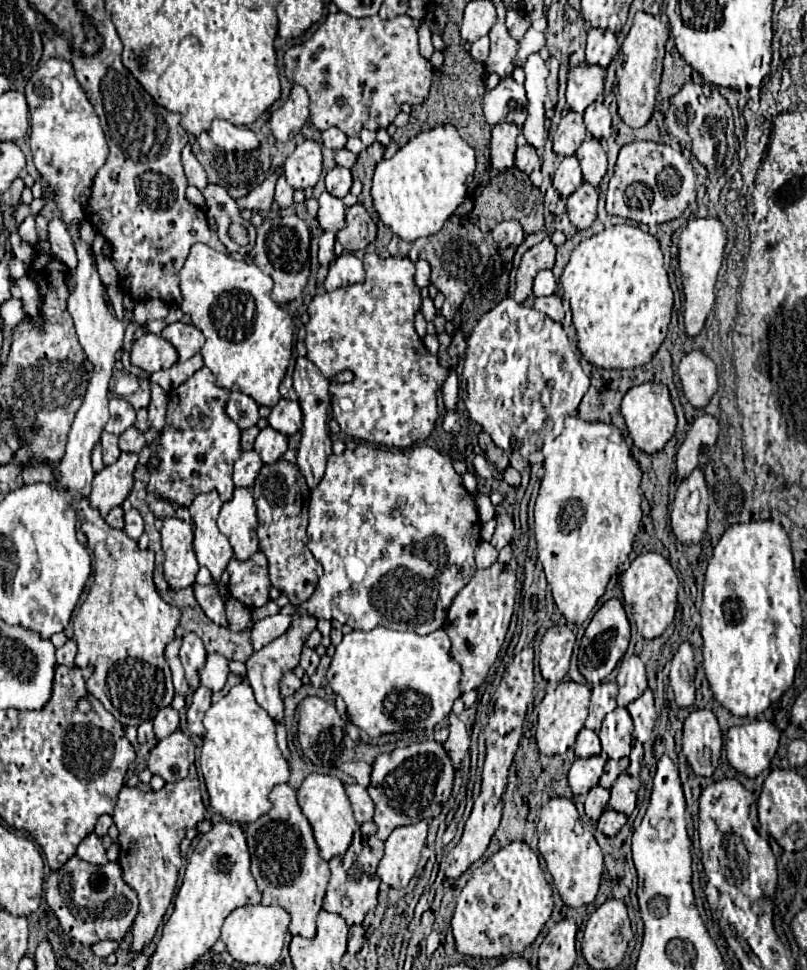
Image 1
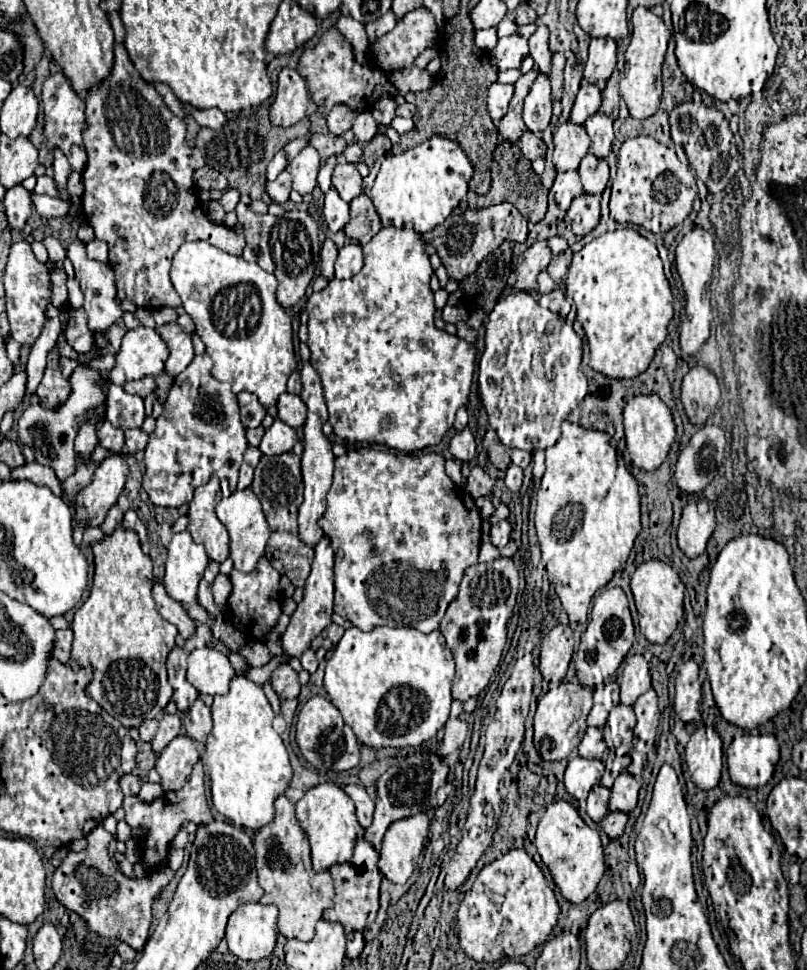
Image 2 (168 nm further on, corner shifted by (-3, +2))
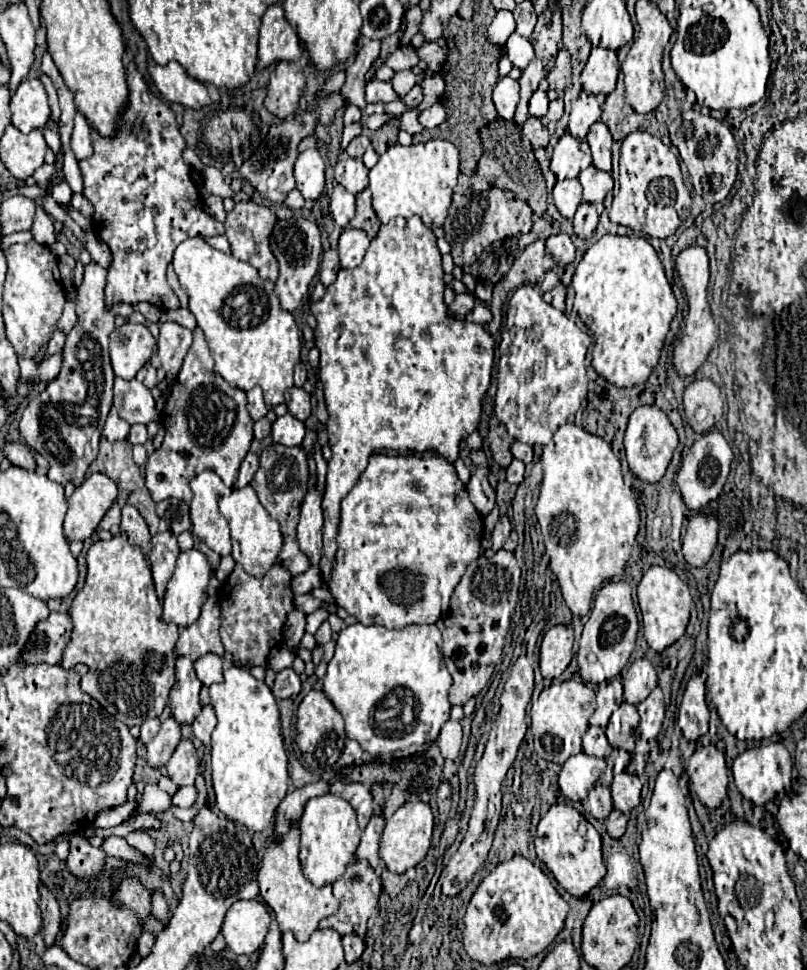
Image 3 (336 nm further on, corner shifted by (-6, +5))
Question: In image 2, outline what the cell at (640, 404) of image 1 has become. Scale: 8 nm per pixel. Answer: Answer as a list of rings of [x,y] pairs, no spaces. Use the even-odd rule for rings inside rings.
[[[636,395],[624,407],[624,429],[626,429],[626,447],[634,467],[654,471],[666,459],[674,439],[676,439],[676,425],[672,419],[670,407],[656,395]]]

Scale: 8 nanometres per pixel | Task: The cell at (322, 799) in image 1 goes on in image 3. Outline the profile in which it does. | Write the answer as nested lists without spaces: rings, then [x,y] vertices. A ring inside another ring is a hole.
[[[331,792],[311,798],[305,804],[303,816],[299,820],[299,830],[301,830],[299,860],[303,866],[305,878],[315,886],[333,884],[335,880],[339,880],[347,864],[353,862],[355,850],[361,840],[357,816],[355,816],[355,810],[349,806],[349,802],[345,802],[343,798],[337,798]]]

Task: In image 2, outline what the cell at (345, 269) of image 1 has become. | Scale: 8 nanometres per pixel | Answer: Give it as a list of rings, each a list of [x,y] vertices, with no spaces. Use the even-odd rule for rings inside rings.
[[[356,243],[344,245],[336,259],[336,279],[350,279],[362,269],[362,249]]]

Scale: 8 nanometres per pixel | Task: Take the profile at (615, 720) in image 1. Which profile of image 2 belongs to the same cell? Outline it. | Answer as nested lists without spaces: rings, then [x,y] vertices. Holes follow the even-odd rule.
[[[616,705],[606,721],[603,729],[604,741],[610,751],[614,751],[618,757],[630,753],[632,749],[632,737],[634,737],[634,725],[636,717],[632,707],[626,705]]]

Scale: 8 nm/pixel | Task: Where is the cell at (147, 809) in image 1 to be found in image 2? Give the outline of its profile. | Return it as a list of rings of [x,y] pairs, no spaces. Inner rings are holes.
[[[196,763],[192,769],[192,775],[188,779],[188,783],[178,789],[178,791],[168,791],[162,797],[154,799],[152,803],[142,801],[138,795],[132,797],[124,797],[124,821],[132,827],[132,829],[144,829],[144,837],[140,839],[138,847],[138,855],[140,855],[140,863],[144,865],[144,869],[148,869],[150,873],[156,873],[160,869],[166,867],[168,861],[168,851],[170,851],[170,843],[176,837],[176,833],[182,829],[184,823],[194,821],[198,825],[202,823],[210,823],[212,811],[208,807],[206,801],[206,793],[204,793],[204,771],[202,771],[202,763]]]

